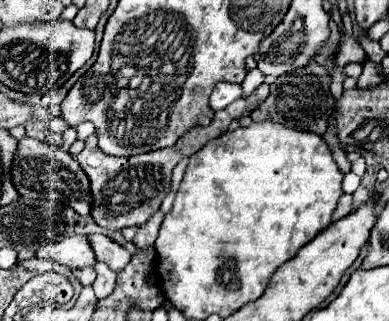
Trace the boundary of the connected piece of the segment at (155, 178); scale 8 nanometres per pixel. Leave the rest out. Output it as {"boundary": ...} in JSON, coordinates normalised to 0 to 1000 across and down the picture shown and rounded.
{"boundary":[[[604,312],[589,324],[589,336],[558,343],[548,361],[548,380],[522,399],[491,399],[476,424],[455,436],[450,455],[419,461],[419,467],[393,467],[362,486],[337,486],[337,492],[301,492],[301,486],[275,486],[254,455],[249,455],[249,417],[229,424],[219,436],[213,474],[198,486],[198,505],[208,511],[213,536],[234,561],[234,604],[239,604],[239,660],[234,679],[280,717],[316,717],[326,704],[362,704],[373,698],[404,654],[419,617],[440,598],[440,536],[460,511],[460,498],[486,492],[501,480],[512,461],[527,455],[542,430],[568,424],[584,411],[589,386],[599,368],[620,361],[630,343],[630,312]]]}

